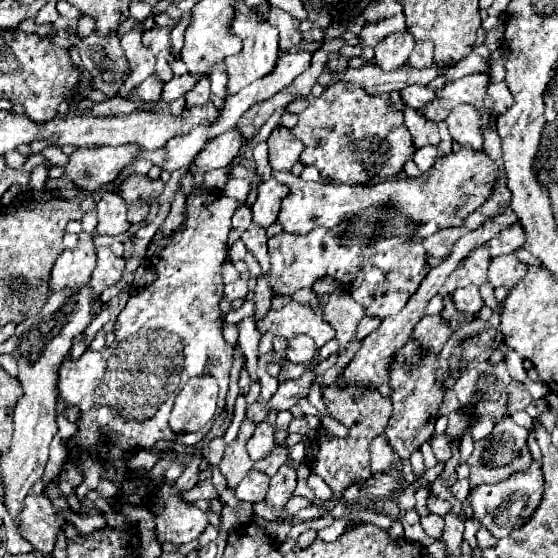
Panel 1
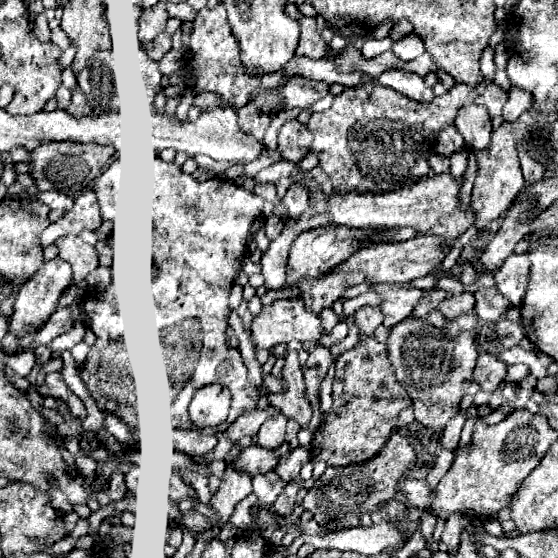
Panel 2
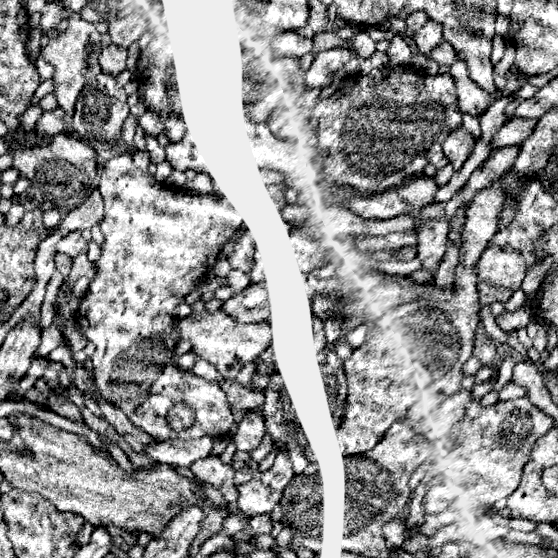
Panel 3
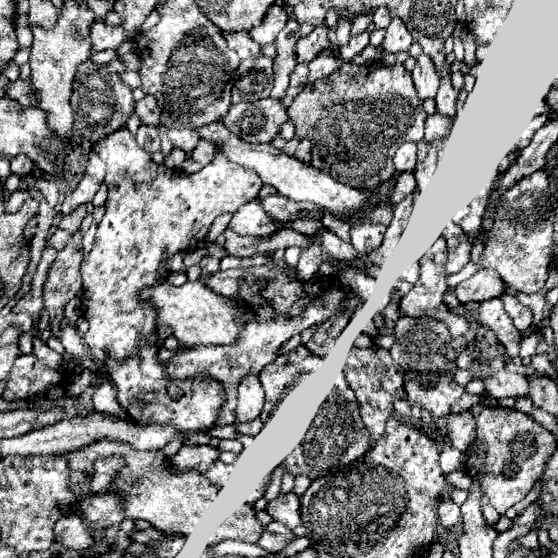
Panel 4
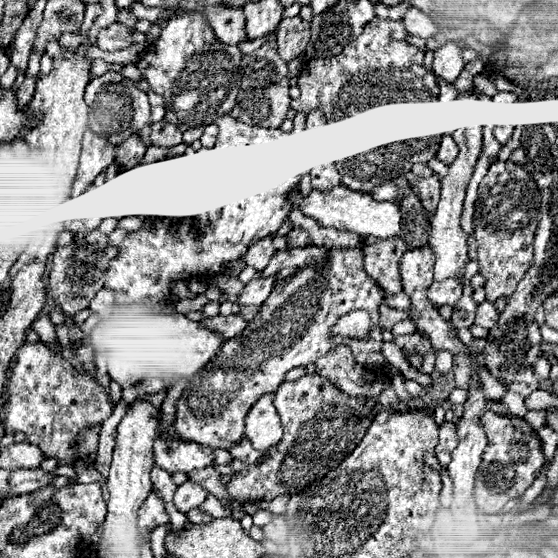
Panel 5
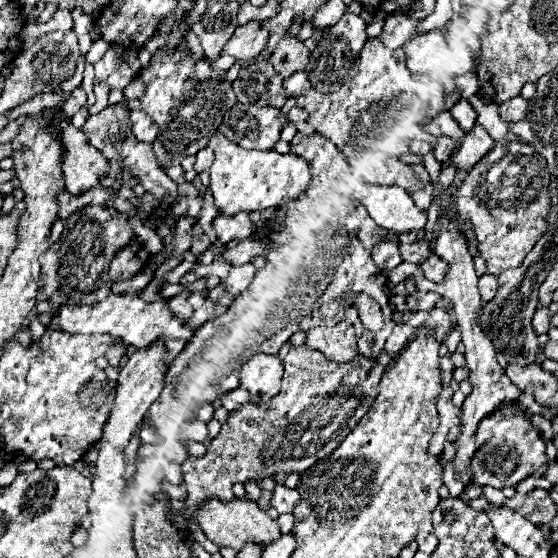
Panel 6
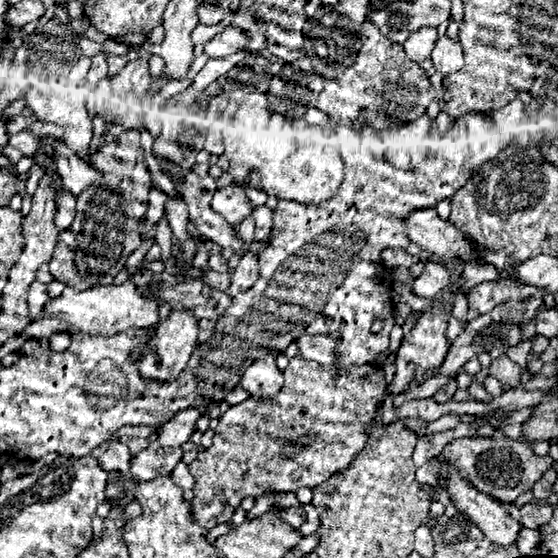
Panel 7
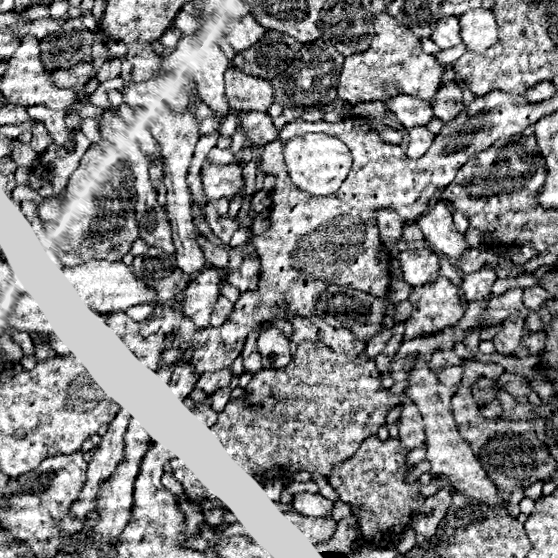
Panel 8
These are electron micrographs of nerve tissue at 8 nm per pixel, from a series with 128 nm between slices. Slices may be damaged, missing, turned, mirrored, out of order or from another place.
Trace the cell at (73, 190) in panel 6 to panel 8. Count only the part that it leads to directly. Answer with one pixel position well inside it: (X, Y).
(27, 84)

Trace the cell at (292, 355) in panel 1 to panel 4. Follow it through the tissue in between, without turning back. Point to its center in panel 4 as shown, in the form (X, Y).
(328, 429)

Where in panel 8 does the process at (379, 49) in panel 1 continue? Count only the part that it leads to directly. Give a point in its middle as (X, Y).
(446, 35)

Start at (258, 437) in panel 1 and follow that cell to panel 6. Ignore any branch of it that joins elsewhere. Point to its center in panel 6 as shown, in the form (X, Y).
(263, 377)

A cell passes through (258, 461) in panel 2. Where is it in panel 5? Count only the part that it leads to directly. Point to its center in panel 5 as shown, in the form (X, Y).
(190, 496)

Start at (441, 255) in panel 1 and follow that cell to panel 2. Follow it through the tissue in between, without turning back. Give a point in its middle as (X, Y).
(400, 263)

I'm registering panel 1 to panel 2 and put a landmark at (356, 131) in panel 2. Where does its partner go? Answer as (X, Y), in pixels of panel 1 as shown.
(344, 131)

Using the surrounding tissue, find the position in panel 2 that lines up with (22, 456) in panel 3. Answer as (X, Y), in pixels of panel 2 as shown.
(10, 447)

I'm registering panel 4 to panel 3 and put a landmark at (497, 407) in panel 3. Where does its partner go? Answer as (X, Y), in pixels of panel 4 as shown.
(496, 424)

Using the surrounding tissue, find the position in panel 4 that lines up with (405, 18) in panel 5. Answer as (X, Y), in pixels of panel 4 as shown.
(393, 31)

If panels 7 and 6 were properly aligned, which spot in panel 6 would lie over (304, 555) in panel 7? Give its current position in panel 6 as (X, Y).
(301, 547)

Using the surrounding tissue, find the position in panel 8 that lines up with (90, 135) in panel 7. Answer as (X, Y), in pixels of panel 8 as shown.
(88, 131)

